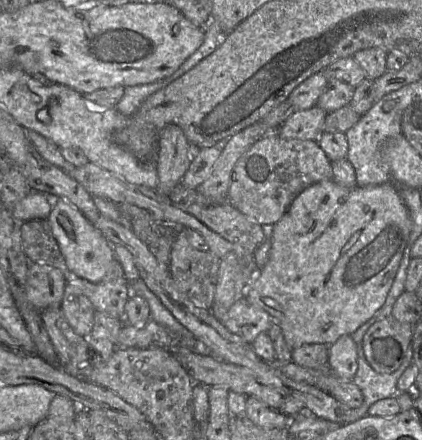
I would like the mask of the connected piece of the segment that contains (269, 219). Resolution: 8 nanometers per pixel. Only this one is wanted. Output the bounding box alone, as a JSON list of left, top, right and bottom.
[228,132,333,225]

